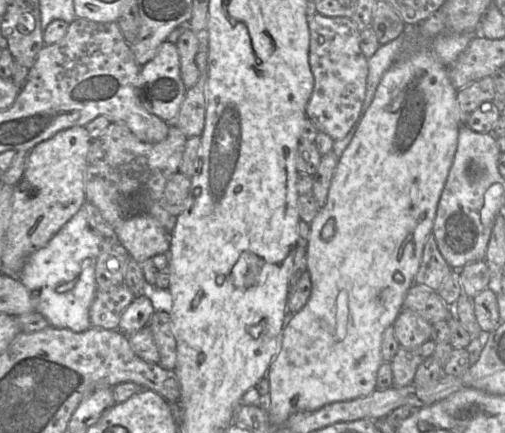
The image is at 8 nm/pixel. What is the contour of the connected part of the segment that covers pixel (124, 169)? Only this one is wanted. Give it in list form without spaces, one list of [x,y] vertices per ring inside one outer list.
[[[110,123],[89,147],[84,172],[86,199],[100,210],[113,230],[121,219],[148,214],[171,233],[177,217],[162,207],[161,200],[168,180],[179,171],[187,139],[173,123],[169,123],[167,137],[158,143],[143,142],[126,126]]]

